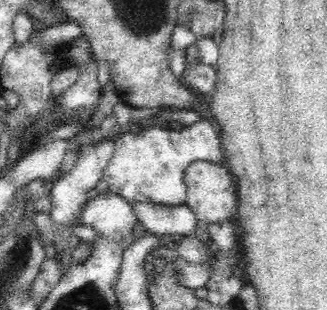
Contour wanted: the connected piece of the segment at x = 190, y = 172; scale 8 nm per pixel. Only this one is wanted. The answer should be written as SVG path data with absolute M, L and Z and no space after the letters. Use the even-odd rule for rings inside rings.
M209 161L192 162L186 168L185 174L186 200L198 220L208 224L234 219L238 206L237 185L234 185L234 176L227 166L218 165Z

